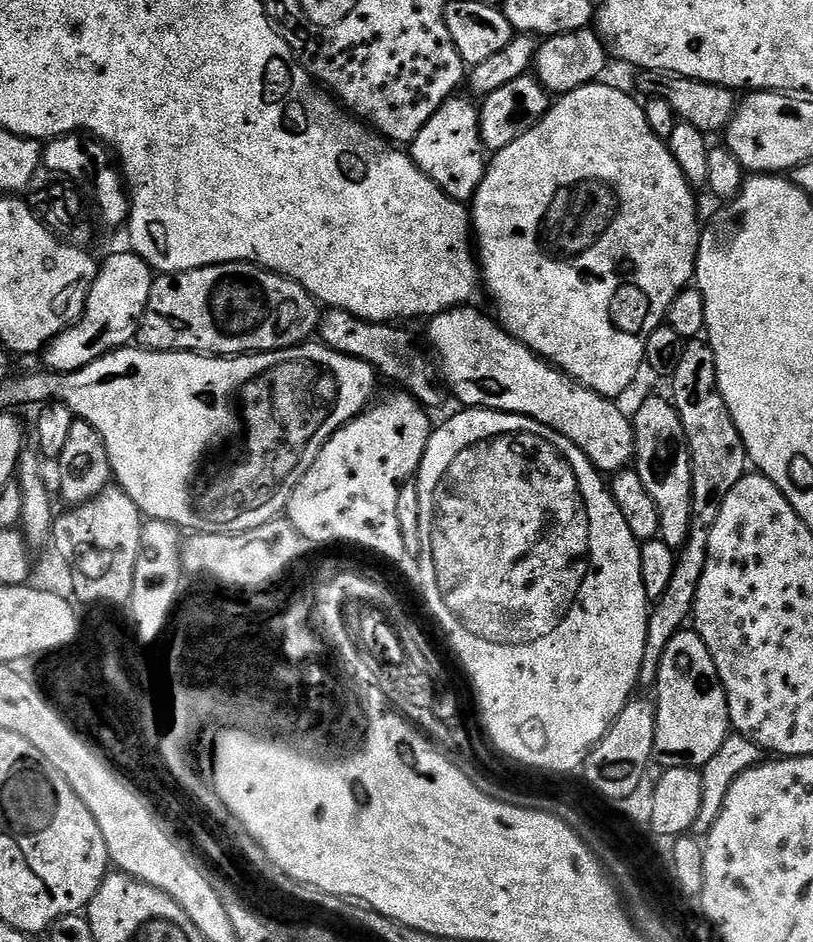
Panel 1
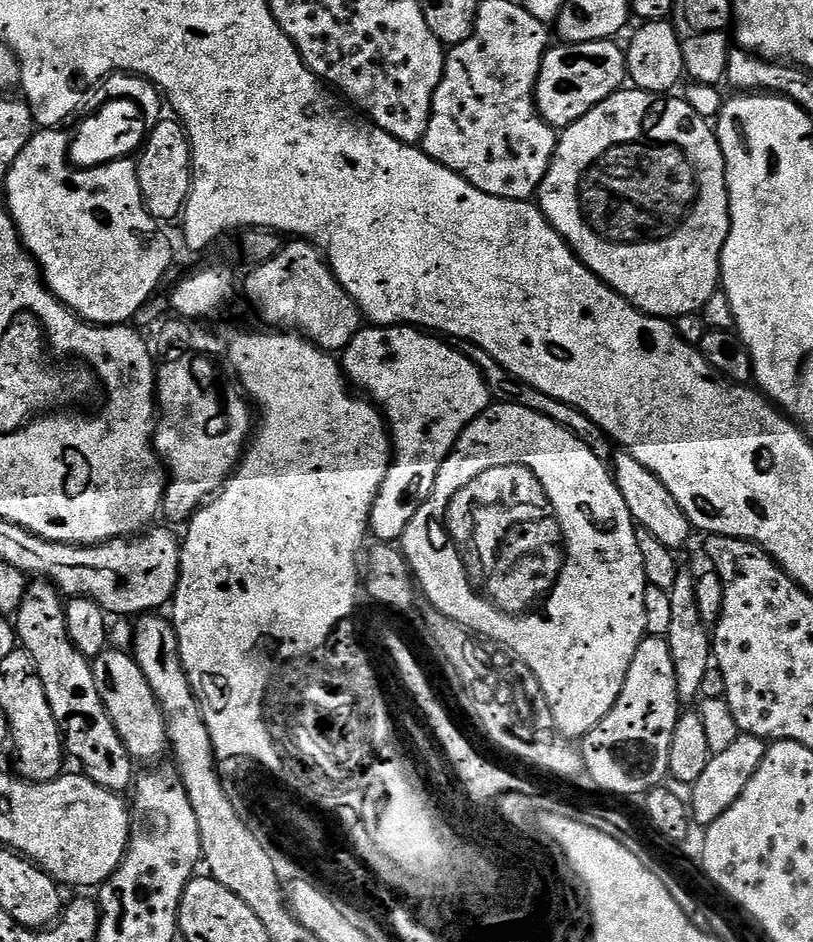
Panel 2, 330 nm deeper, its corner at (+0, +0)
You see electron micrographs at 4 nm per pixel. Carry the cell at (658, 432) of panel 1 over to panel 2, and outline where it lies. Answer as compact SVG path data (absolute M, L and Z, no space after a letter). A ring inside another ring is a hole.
M682 574L676 579L676 585L670 593L670 612L674 614L674 622L670 622L666 639L670 646L670 654L674 654L674 674L678 682L680 702L684 706L697 703L696 695L701 695L706 674L714 664L712 636L709 625L708 628L704 625L704 616L700 613L701 597L696 591L696 583L697 581L688 577L688 574Z

